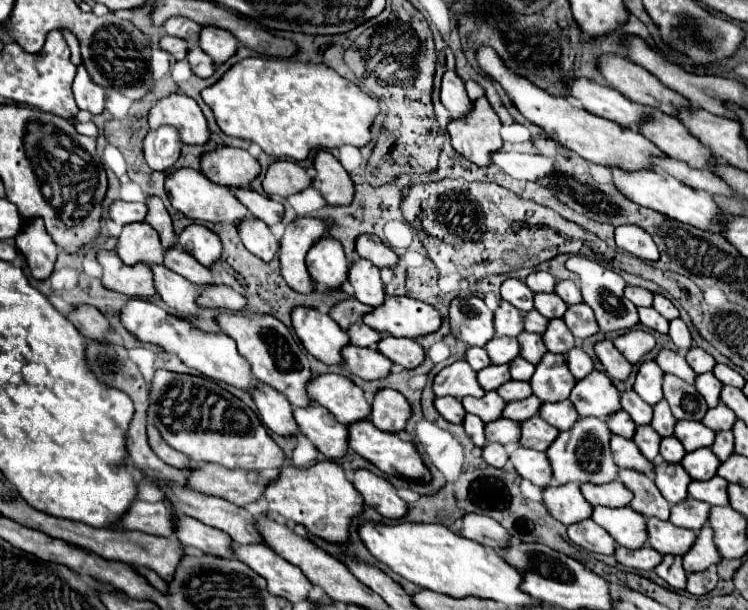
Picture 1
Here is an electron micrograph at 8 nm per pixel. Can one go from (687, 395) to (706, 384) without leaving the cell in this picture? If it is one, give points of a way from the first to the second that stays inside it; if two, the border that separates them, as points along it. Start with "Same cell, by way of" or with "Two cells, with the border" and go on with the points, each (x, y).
Two cells, with the border (695, 385), (696, 389), (698, 390), (698, 393), (700, 393), (701, 395), (701, 398), (704, 398), (704, 401), (708, 404), (709, 408)

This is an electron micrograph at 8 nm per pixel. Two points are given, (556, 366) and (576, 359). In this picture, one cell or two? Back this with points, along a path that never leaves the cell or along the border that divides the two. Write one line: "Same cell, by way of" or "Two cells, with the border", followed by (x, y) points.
Two cells, with the border (564, 355), (566, 365), (568, 366), (568, 369), (571, 371), (571, 374), (577, 379), (577, 381)

